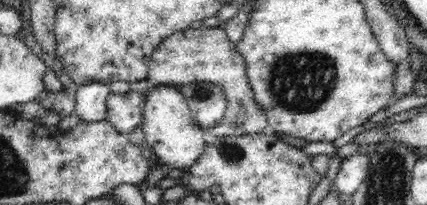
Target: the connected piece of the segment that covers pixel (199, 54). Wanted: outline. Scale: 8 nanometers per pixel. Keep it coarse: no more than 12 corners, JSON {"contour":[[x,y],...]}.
{"contour":[[220,27],[175,32],[149,85],[208,81],[227,109],[212,136],[268,133],[244,57]]}

